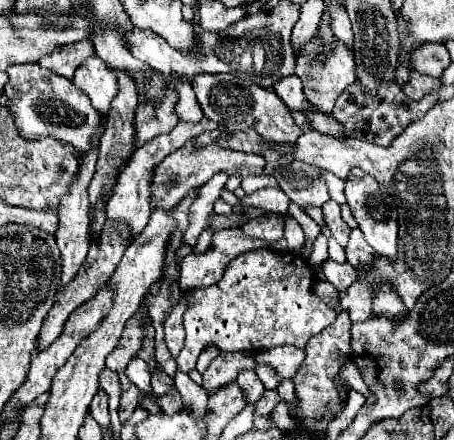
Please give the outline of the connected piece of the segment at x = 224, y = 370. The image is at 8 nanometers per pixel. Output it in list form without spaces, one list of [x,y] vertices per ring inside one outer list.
[[[220,352],[210,362],[208,370],[204,372],[202,388],[206,390],[206,394],[214,394],[216,390],[234,382],[242,370],[252,370],[254,366],[256,362],[250,354],[222,354]]]

